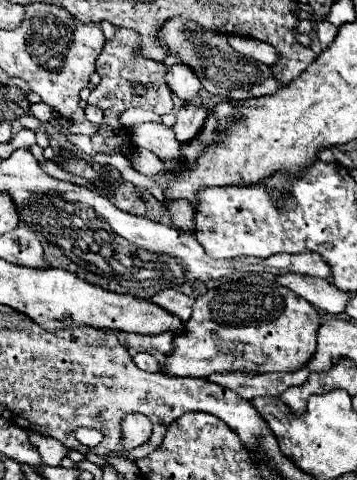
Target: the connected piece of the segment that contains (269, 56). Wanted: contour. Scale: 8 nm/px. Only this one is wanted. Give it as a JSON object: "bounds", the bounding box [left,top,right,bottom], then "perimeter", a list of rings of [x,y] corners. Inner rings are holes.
{"bounds":[228,34,278,66],"perimeter":[[[228,34],[228,42],[236,52],[240,52],[248,58],[254,58],[254,60],[266,64],[266,66],[272,66],[278,60],[278,52],[274,50],[274,46],[268,46],[266,42],[260,42],[256,38]]]}

